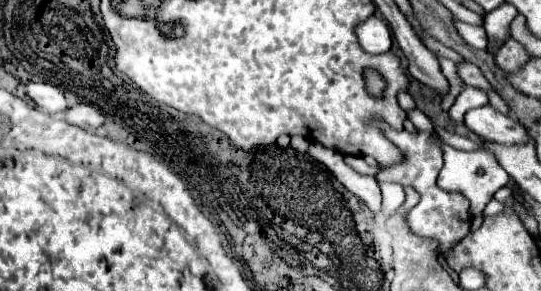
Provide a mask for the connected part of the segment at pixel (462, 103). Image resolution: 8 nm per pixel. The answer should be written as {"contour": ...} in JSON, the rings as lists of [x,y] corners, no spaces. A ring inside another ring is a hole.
{"contour":[[[464,86],[462,92],[458,94],[456,102],[450,108],[450,116],[454,122],[460,122],[462,116],[466,114],[466,110],[476,108],[476,106],[484,106],[486,104],[486,92],[472,88],[472,86]]]}

